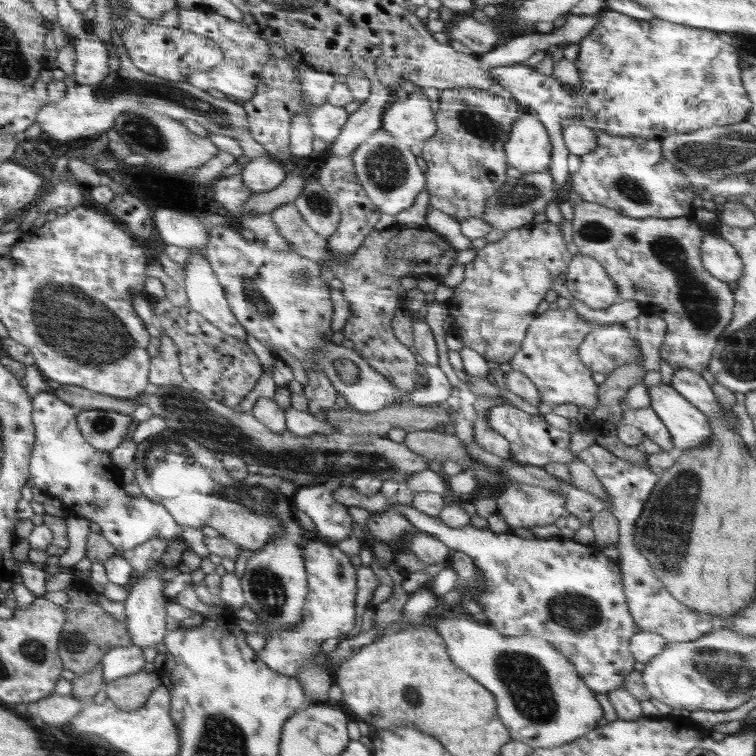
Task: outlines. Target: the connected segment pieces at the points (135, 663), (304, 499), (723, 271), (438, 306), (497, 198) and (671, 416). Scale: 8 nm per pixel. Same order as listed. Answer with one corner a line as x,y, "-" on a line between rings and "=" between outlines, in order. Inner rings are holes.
139,646
111,648
102,658
103,681
105,683
117,678
136,674
144,668
145,658
=
335,482
297,488
293,496
295,510
302,510
314,522
320,536
340,542
350,536
352,519
348,507
333,499
=
707,233
700,245
703,267
724,282
738,281
743,273
743,262
736,249
722,237
=
435,301
428,305
425,321
430,326
436,340
439,356
439,368
444,372
451,386
459,388
459,385
462,384
462,382
456,376
454,368
452,368
449,363
449,350
446,345
446,336
449,332
445,331
443,328
444,321
448,316
448,309
445,307
445,303
=
549,171
536,173
523,173
520,178
510,177
496,193
491,194
484,205
484,222
491,224
496,230
508,232
523,227
532,222
534,215
546,208
552,200
558,198
558,192
554,190
555,182
=
669,384
650,386
651,408
667,426
673,445
684,452
702,446
711,435
709,419

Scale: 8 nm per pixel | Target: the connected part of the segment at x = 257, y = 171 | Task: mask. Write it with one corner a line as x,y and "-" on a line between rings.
268,155
254,157
241,171
245,187
252,193
263,193
275,189
285,178
287,172
276,160

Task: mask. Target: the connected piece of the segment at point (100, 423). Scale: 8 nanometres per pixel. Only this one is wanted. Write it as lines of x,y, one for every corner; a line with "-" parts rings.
86,410
77,415
78,428
86,442
96,450
114,450
129,437
134,420
112,410

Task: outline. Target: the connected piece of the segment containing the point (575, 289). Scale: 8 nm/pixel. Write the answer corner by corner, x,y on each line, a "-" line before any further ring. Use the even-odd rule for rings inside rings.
574,255
565,275
572,298
594,310
604,310
619,300
619,289
595,258

